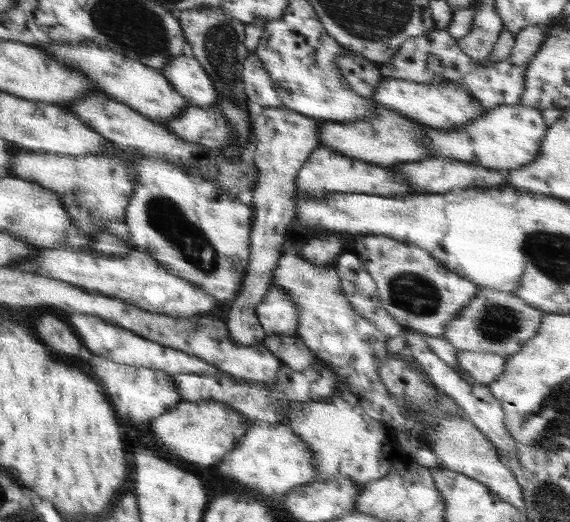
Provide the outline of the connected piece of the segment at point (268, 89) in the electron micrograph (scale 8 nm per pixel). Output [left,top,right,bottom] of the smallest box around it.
[242,53,282,109]

